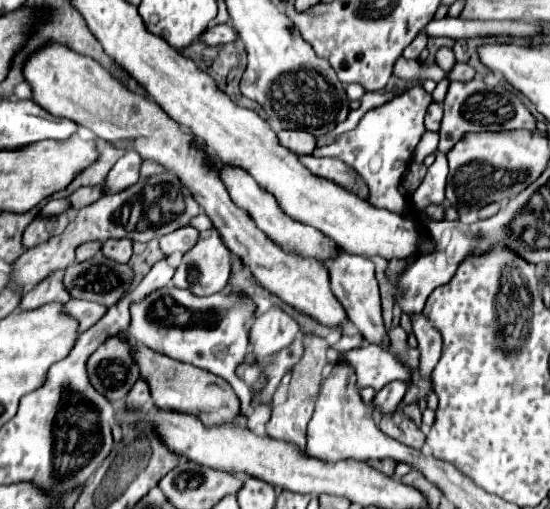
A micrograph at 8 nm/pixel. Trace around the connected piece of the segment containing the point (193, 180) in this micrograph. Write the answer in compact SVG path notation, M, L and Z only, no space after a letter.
M48 41L44 47L34 51L24 61L22 73L32 87L34 101L52 115L68 117L96 133L100 139L112 143L116 149L130 147L130 151L136 151L138 155L142 155L142 159L152 159L172 171L184 183L184 187L188 187L196 203L210 217L232 255L240 257L244 265L250 267L250 271L264 289L280 297L296 311L316 319L320 325L342 327L348 323L344 307L330 291L328 269L314 259L300 259L298 255L288 255L276 243L272 243L272 239L268 239L252 223L248 213L232 203L216 171L208 171L204 167L202 155L198 151L192 151L192 135L184 131L176 121L172 121L164 113L164 109L156 105L156 101L128 91L98 61L80 55L58 41Z

